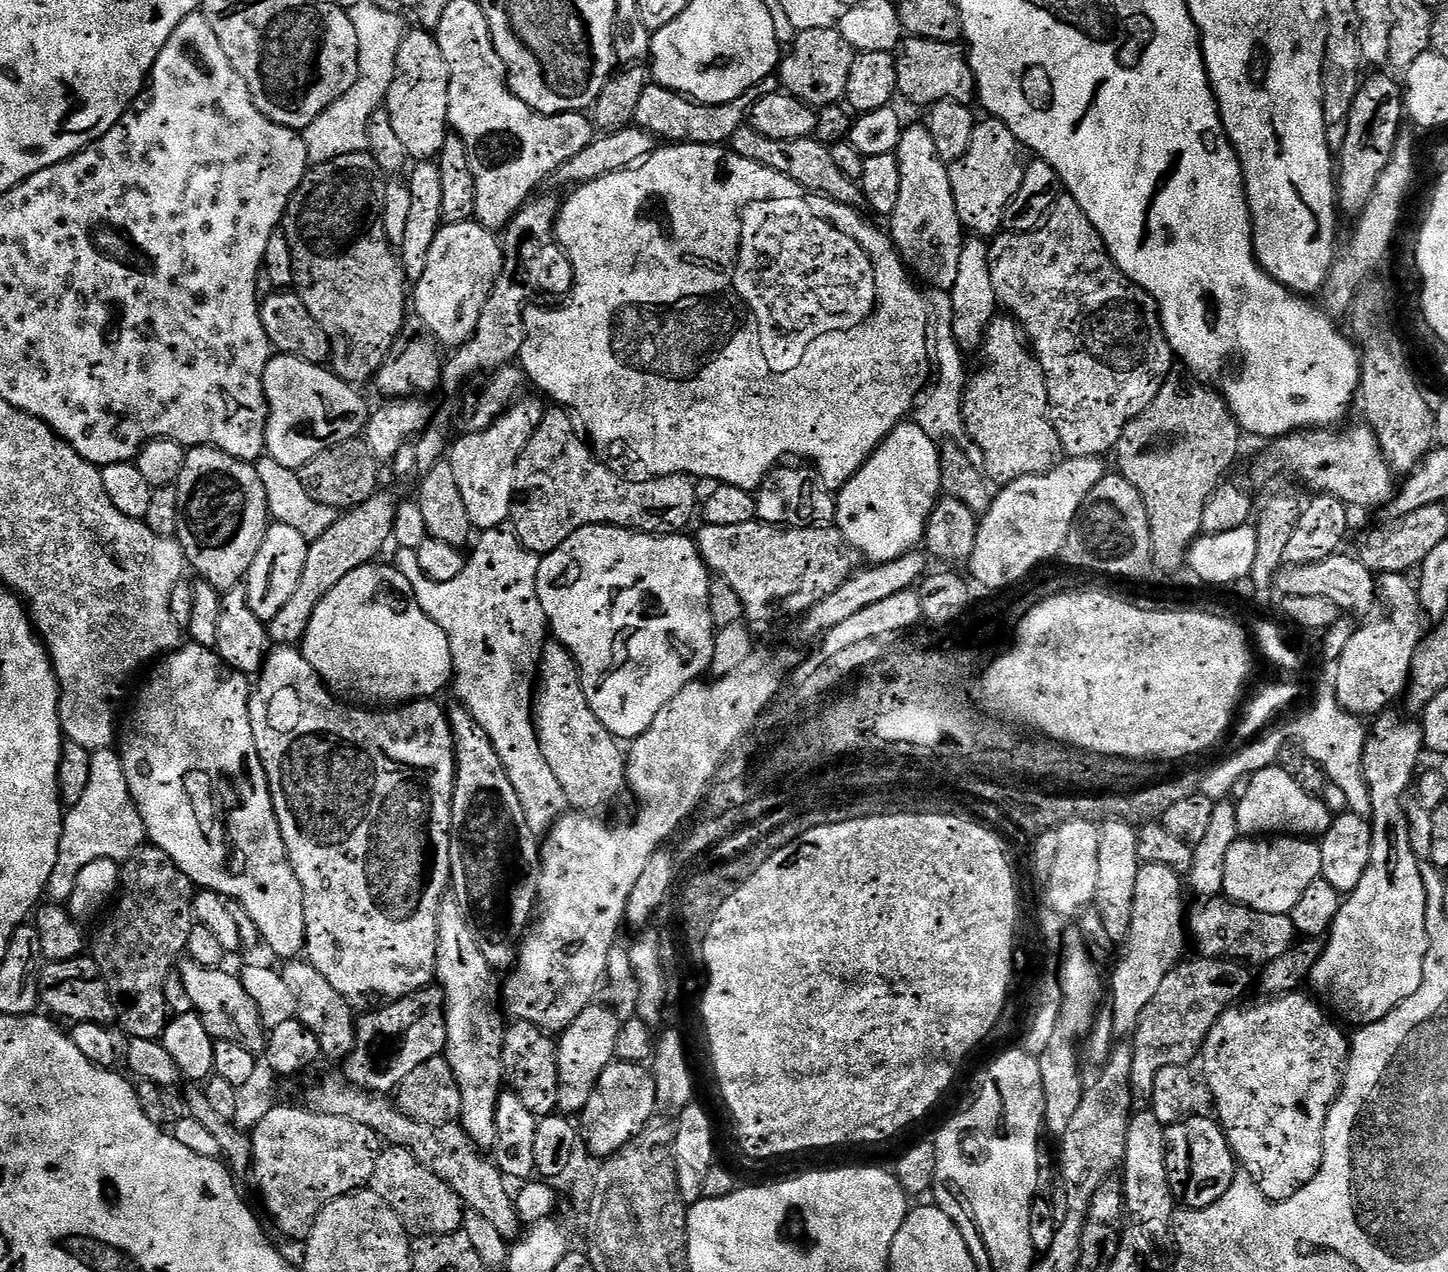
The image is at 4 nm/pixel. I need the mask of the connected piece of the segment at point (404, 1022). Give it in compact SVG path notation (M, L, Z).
M439 987L420 988L385 1004L385 1008L355 1021L356 1041L342 1060L342 1076L347 1083L377 1094L395 1093L402 1078L422 1066L422 1062L430 1062L430 1058L443 1053L447 1038L444 998Z

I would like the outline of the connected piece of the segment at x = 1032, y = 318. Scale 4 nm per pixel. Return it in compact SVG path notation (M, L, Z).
M1061 194L1056 199L1056 205L1049 212L1047 221L1034 231L1001 231L989 243L988 261L990 262L990 279L994 281L997 305L1006 310L1007 315L1011 316L1012 319L1020 323L1032 351L1036 353L1036 360L1044 371L1044 377L1048 383L1048 415L1052 418L1052 425L1060 439L1061 449L1069 457L1103 457L1104 452L1111 453L1116 447L1118 438L1122 438L1123 431L1126 430L1128 423L1134 418L1138 418L1138 414L1142 414L1142 410L1146 410L1146 406L1150 406L1150 402L1154 402L1154 398L1158 398L1158 390L1162 390L1164 383L1173 375L1172 347L1164 333L1164 327L1160 321L1160 312L1156 308L1155 300L1150 298L1150 294L1146 290L1142 290L1130 278L1126 278L1126 274L1122 274L1120 267L1112 261L1112 256L1106 250L1098 230L1094 230L1094 222L1090 222L1090 218L1086 218L1082 206L1078 206L1078 202L1074 202L1074 198L1067 194Z

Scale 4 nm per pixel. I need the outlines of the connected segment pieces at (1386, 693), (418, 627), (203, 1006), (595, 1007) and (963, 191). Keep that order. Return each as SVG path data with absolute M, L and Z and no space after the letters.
M1390 572L1379 577L1379 599L1382 604L1392 609L1385 616L1380 616L1377 620L1369 619L1364 622L1369 622L1369 624L1364 624L1361 628L1357 627L1353 631L1350 642L1346 642L1346 650L1342 650L1342 654L1334 662L1334 668L1336 668L1336 677L1334 677L1336 697L1341 706L1350 714L1361 718L1369 718L1368 716L1372 716L1371 718L1379 717L1387 709L1384 707L1387 704L1394 703L1399 696L1401 699L1402 693L1405 691L1408 674L1412 669L1414 650L1418 650L1420 641L1426 635L1425 621L1422 619L1420 611L1420 594L1417 585L1413 581L1411 584L1408 579L1407 575L1399 572Z
M380 563L364 564L346 574L346 578L318 602L302 641L304 656L329 689L353 692L364 700L373 700L376 706L399 706L413 700L439 697L439 692L449 687L452 678L448 636L442 626L418 606L410 582L402 578L400 571Z
M185 959L178 968L182 985L190 996L193 1009L202 1018L202 1026L206 1026L213 1041L234 1042L251 1052L263 1053L266 1029L258 1014L258 1006L254 1006L254 998L246 994L239 975L232 973L231 976L224 971L223 967L207 968L201 964L195 964L190 959Z
M601 1002L589 1004L570 1026L559 1033L556 1046L558 1058L558 1109L564 1114L579 1114L584 1111L586 1102L590 1102L590 1094L594 1094L594 1086L598 1086L598 1078L602 1078L602 1070L615 1060L614 1045L618 1042L618 1030L622 1020L612 1008Z
M984 118L977 123L970 138L970 146L962 158L950 168L950 186L958 218L969 233L981 238L992 238L1003 229L1006 206L1014 198L1022 182L1021 149L1014 134L1001 120Z

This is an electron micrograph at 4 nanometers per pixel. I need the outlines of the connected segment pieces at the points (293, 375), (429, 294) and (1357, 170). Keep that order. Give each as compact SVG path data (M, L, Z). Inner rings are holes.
M273 355L264 371L264 396L268 400L268 425L264 439L267 455L282 462L282 466L298 470L326 449L357 439L367 429L370 407L356 392L359 391L353 385L340 380L327 367L311 364L297 356Z
M472 220L457 224L444 224L437 230L434 242L430 245L429 258L426 261L426 270L420 281L414 284L414 291L410 300L416 304L416 312L425 329L437 342L437 345L455 350L467 340L471 340L474 330L478 326L478 318L482 314L482 306L486 306L486 298L490 298L494 282L502 270L504 250L497 233L490 228L484 228Z
M1372 76L1369 80L1367 77L1361 83L1358 94L1354 98L1354 106L1350 106L1350 118L1346 126L1346 142L1342 142L1342 146L1338 150L1338 208L1343 215L1345 212L1346 215L1352 216L1351 218L1356 218L1364 211L1370 194L1374 194L1374 186L1378 186L1378 178L1382 174L1382 170L1386 170L1386 166L1394 154L1396 137L1402 132L1400 123L1405 123L1405 120L1404 97L1401 85L1397 81L1395 84L1388 76Z

